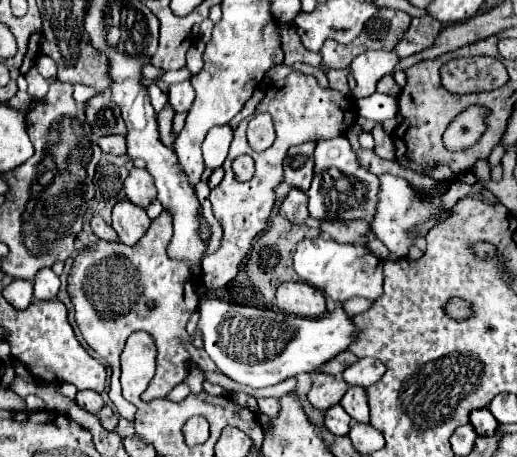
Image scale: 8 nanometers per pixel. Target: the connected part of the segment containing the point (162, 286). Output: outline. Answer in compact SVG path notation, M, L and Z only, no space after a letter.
M162 210L134 246L124 242L98 242L74 258L68 274L68 294L76 310L76 324L86 344L112 368L108 396L118 416L126 420L134 420L136 414L136 406L124 400L120 384L120 354L130 332L146 330L154 334L158 348L156 376L142 394L144 402L168 396L168 392L182 384L190 372L190 352L184 346L192 342L194 336L190 336L184 326L190 314L198 308L198 296L194 292L196 288L192 284L188 262L170 258L166 252L172 232L172 214Z

